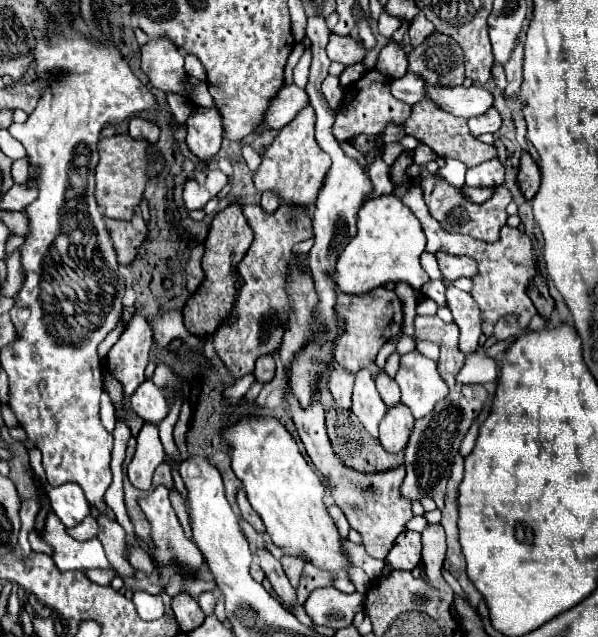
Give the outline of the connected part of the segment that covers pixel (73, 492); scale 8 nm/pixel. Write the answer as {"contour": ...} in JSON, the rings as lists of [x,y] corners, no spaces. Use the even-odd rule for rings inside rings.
{"contour":[[[67,482],[61,488],[47,486],[47,494],[51,498],[53,512],[67,528],[73,528],[89,514],[89,502],[85,500],[83,490],[73,482]]]}

